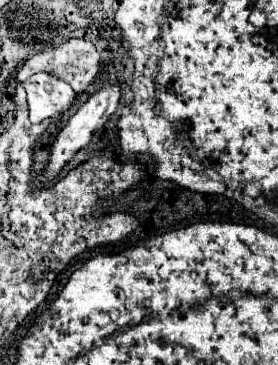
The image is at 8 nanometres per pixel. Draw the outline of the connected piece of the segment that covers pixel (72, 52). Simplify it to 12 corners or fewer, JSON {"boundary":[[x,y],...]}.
{"boundary":[[69,38],[34,54],[17,81],[38,72],[83,92],[99,72],[92,42]]}

